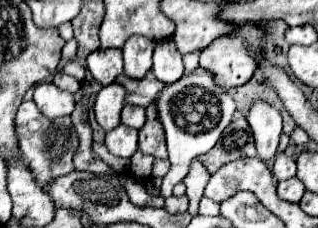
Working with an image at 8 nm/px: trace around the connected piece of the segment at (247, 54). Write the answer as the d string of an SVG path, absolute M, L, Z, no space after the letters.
M242 25L236 33L226 35L216 39L214 43L210 43L210 47L206 47L200 53L200 67L210 71L216 79L216 83L220 83L220 87L240 87L246 81L250 81L250 77L256 71L256 59L254 59L254 51L262 51L262 39L264 39L264 31L256 25Z

